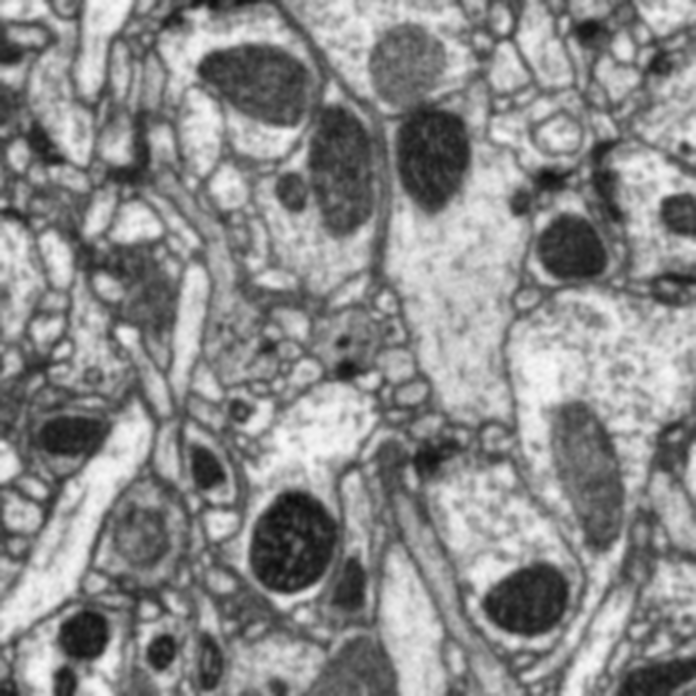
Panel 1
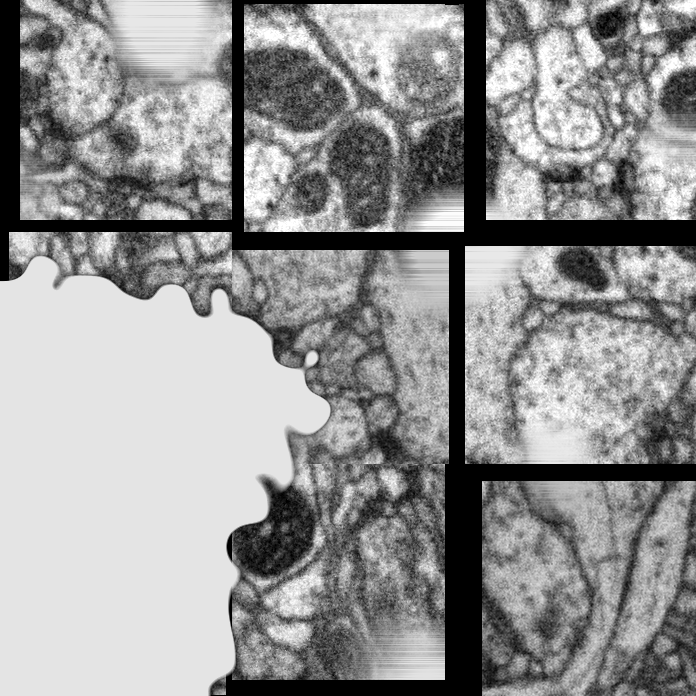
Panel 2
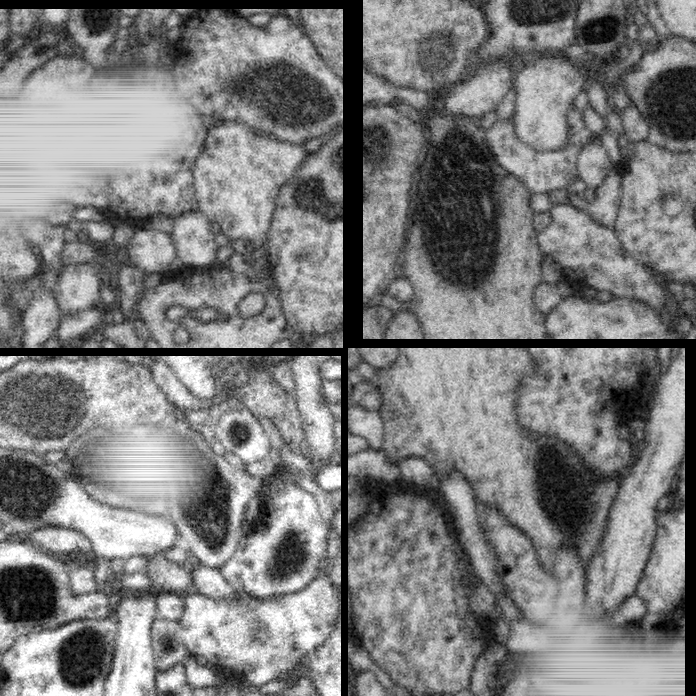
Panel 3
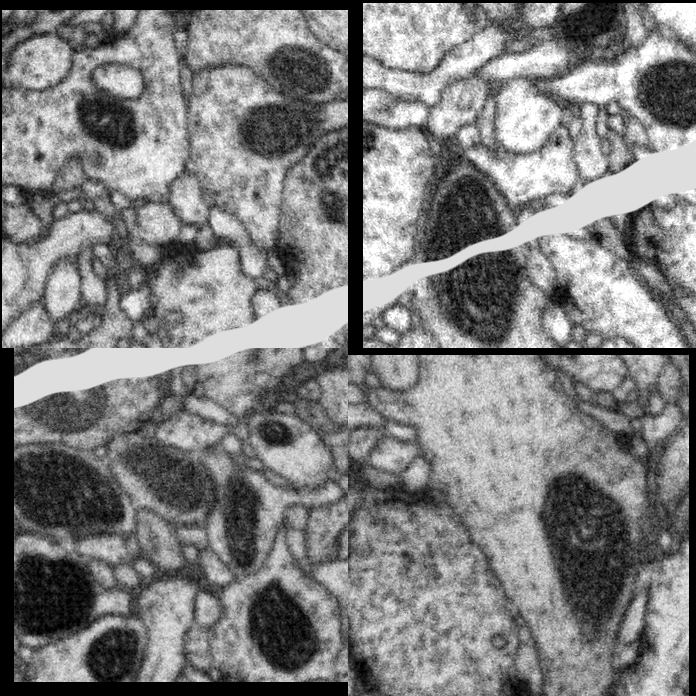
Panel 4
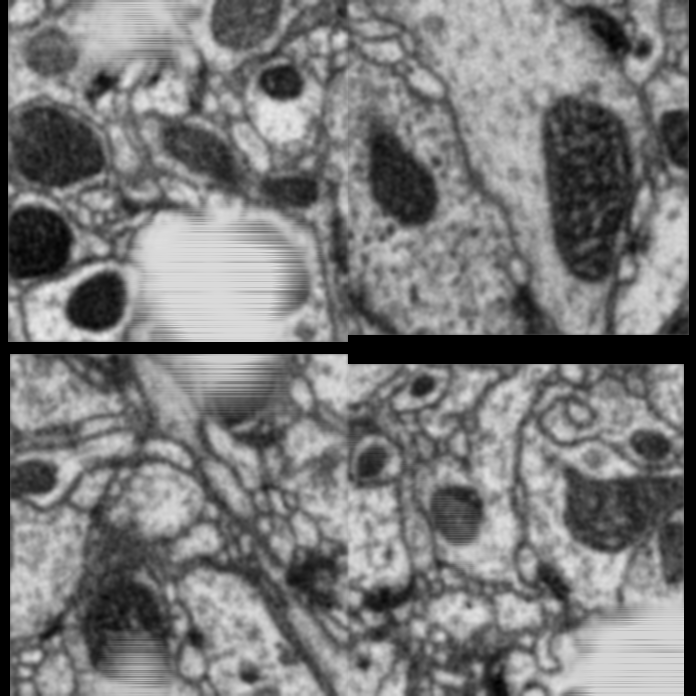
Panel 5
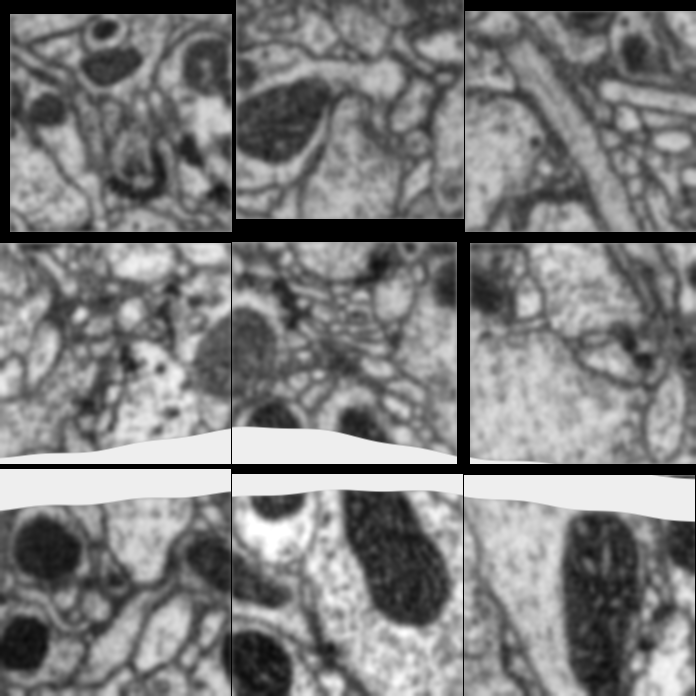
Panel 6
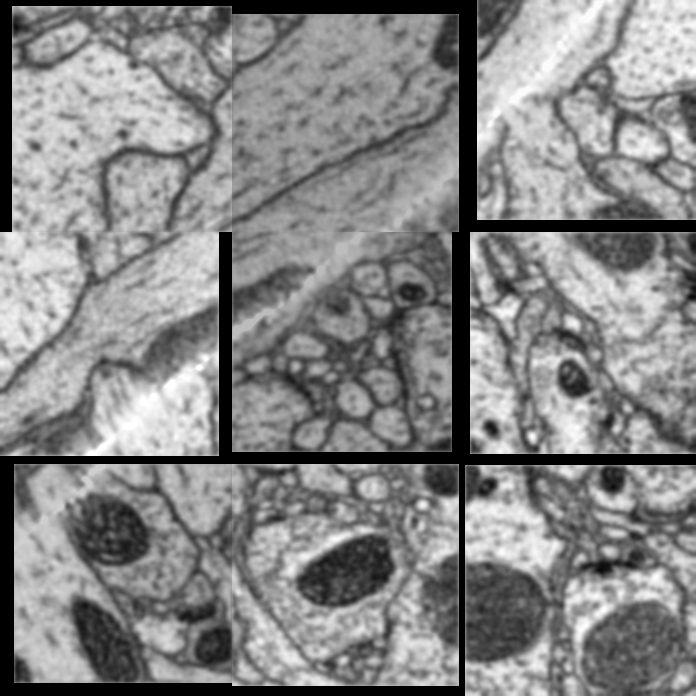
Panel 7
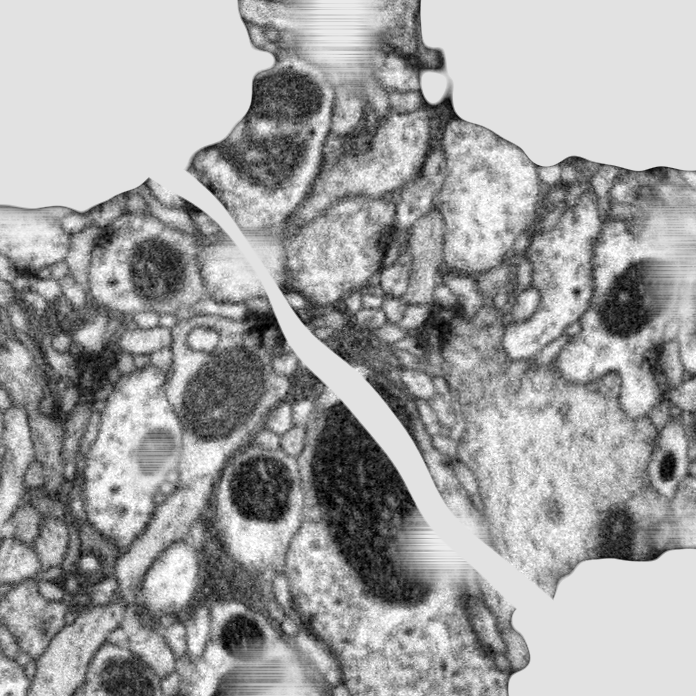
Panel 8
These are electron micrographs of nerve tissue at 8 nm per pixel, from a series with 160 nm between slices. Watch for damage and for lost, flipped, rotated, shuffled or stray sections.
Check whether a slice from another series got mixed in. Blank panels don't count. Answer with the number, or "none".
7

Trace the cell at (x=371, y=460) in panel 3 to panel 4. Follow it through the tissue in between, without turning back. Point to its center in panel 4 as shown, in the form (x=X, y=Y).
(x=248, y=509)

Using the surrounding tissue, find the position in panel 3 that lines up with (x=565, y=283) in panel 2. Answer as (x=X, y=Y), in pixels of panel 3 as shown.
(x=579, y=260)

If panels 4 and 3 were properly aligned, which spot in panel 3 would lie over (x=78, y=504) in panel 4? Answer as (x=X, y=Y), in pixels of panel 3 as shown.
(x=53, y=514)

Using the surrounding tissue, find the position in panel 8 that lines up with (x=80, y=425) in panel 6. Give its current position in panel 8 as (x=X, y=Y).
(x=68, y=450)

